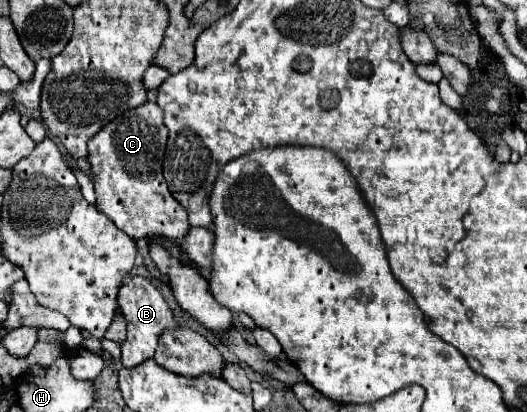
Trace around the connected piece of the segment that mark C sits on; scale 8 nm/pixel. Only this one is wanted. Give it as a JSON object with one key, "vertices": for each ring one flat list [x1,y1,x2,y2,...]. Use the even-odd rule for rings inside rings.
{"vertices":[[144,102,106,124,88,140,88,162,96,192,96,210,134,240,156,236,182,240,190,228,186,210,174,200,162,176,166,138,168,132,162,124,162,108,158,108,156,102]]}

